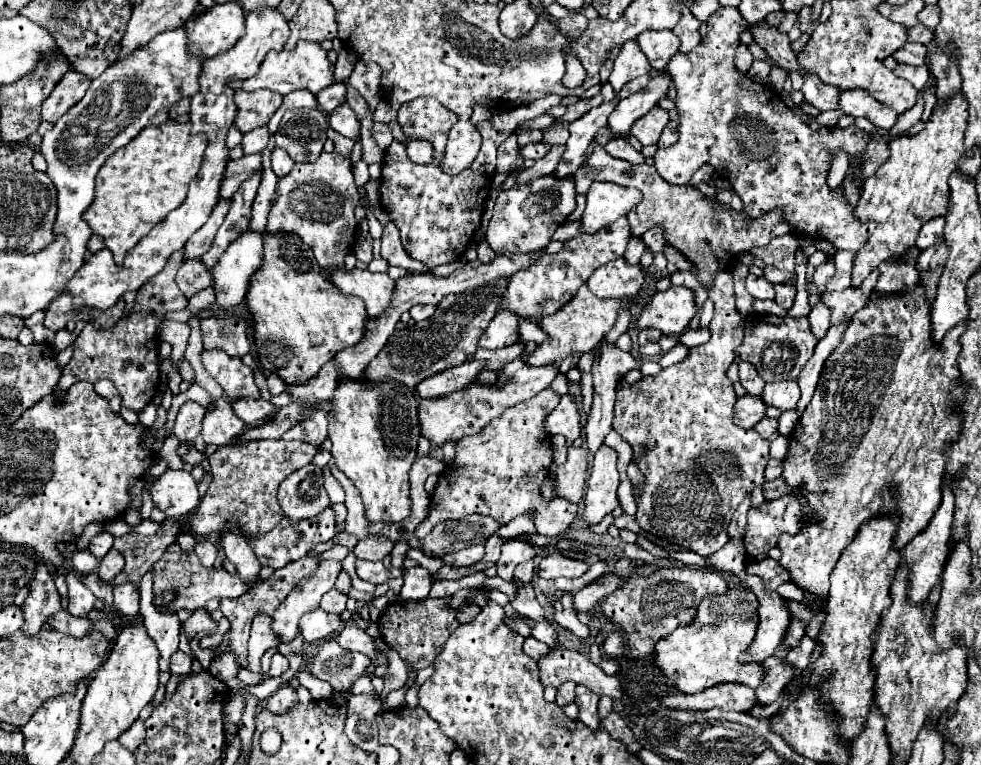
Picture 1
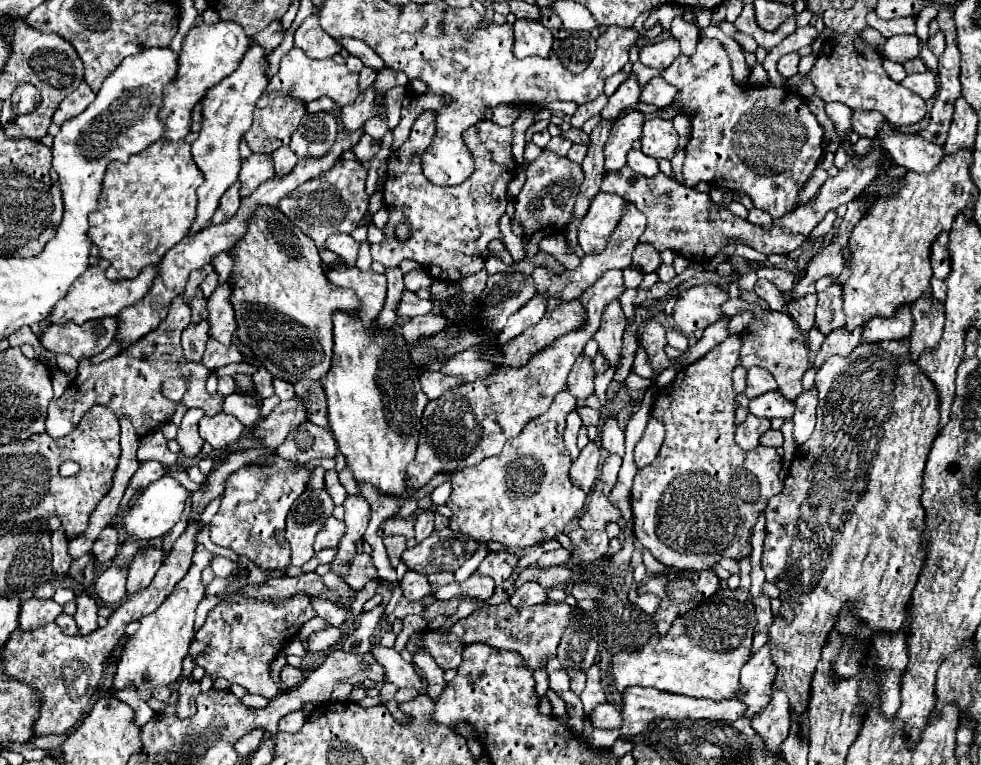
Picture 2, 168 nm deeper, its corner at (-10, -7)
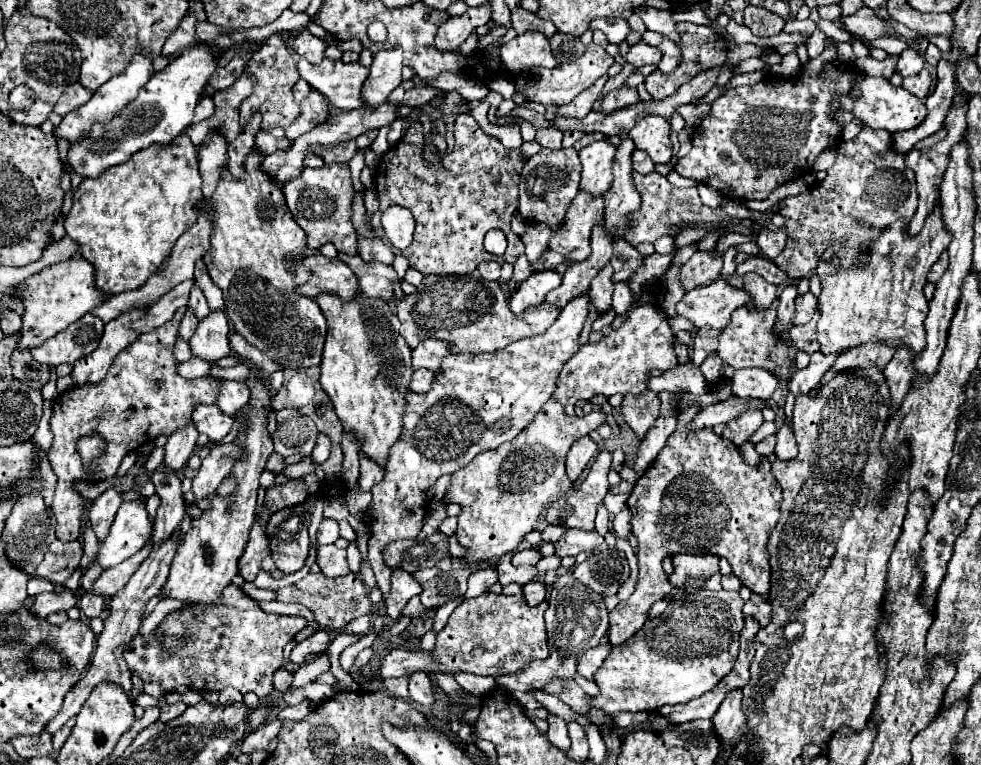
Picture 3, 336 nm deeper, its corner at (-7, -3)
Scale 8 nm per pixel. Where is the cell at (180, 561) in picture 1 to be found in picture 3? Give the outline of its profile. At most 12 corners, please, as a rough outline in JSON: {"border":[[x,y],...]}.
{"border":[[307,574],[277,590],[323,630],[343,632],[371,612],[359,574]]}

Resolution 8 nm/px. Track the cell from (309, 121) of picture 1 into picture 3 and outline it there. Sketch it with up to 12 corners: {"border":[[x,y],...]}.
{"border":[[313,90],[297,120],[285,130],[289,140],[309,132],[329,116],[325,96]]}

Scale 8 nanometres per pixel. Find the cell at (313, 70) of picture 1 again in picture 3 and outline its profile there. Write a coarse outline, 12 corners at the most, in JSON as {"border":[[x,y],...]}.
{"border":[[299,58],[301,78],[335,108],[363,106],[369,68]]}

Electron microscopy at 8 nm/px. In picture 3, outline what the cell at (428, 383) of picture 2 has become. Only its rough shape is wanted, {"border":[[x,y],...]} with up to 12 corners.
{"border":[[427,368],[413,372],[409,390],[427,392],[433,372]]}

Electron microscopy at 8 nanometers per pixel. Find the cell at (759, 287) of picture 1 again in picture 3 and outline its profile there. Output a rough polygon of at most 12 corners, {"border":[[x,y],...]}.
{"border":[[745,274],[743,288],[761,308],[777,298],[777,286]]}

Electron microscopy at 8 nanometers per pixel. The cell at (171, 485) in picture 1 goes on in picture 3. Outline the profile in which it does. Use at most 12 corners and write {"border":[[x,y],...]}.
{"border":[[123,502],[95,564],[109,570],[151,534],[145,504]]}

